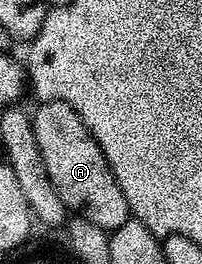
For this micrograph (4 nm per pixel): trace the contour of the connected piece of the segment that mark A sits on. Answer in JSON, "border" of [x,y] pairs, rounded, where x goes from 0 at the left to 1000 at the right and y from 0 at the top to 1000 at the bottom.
{"border":[[[218,383],[188,405],[198,413],[183,420],[168,417],[153,451],[163,466],[163,511],[183,511],[183,561],[203,568],[203,602],[223,602],[223,648],[243,648],[243,678],[262,693],[262,708],[282,708],[282,739],[302,739],[302,754],[332,773],[332,788],[356,811],[441,830],[441,845],[480,845],[480,860],[535,875],[559,875],[579,860],[599,860],[599,845],[619,845],[649,822],[649,792],[619,769],[619,739],[599,739],[599,708],[579,708],[579,678],[559,663],[559,648],[540,633],[540,617],[520,602],[500,557],[480,542],[480,527],[460,527],[441,481],[421,481],[401,436],[381,436],[381,420],[361,420],[361,405],[342,405],[342,390],[322,390],[317,383]]]}

